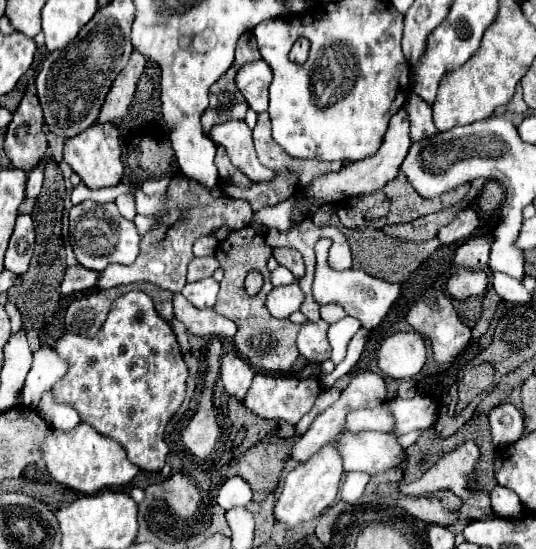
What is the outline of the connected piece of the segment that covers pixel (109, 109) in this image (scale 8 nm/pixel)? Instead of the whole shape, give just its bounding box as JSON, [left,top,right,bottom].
[98,50,146,122]

